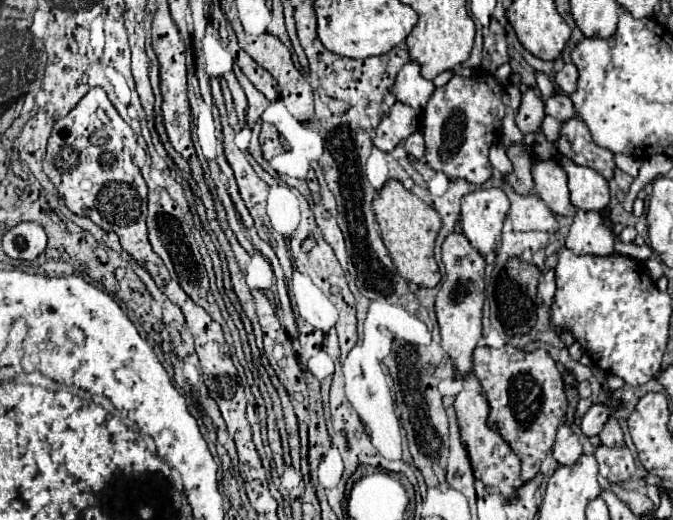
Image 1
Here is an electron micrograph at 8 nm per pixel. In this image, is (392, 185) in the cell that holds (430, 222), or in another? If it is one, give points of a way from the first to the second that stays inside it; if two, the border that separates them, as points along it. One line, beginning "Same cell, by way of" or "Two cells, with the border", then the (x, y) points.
Same cell, by way of (410, 208)

